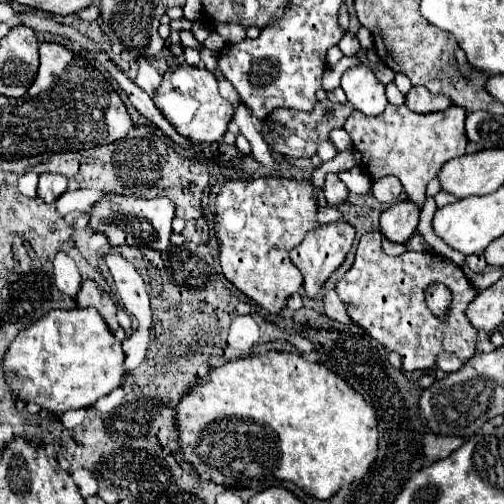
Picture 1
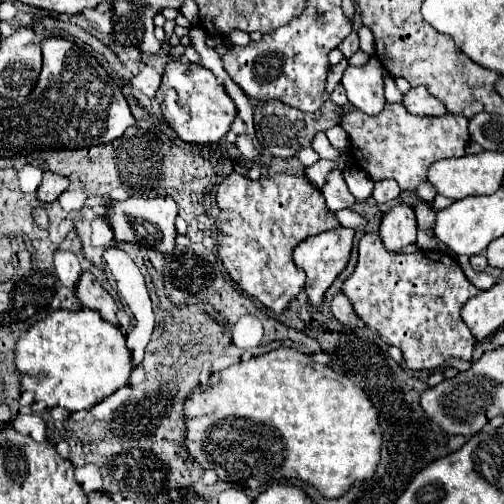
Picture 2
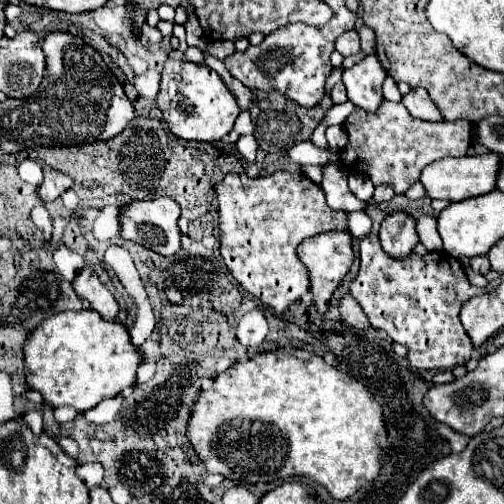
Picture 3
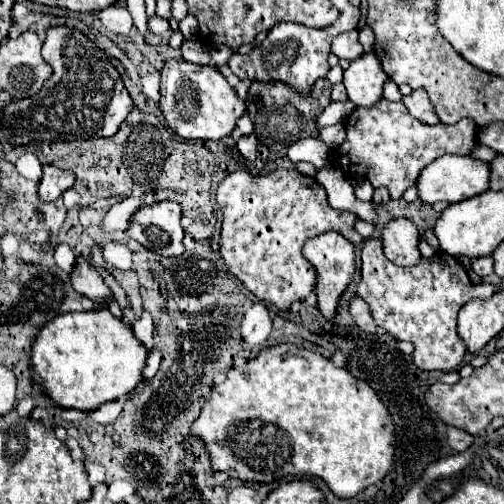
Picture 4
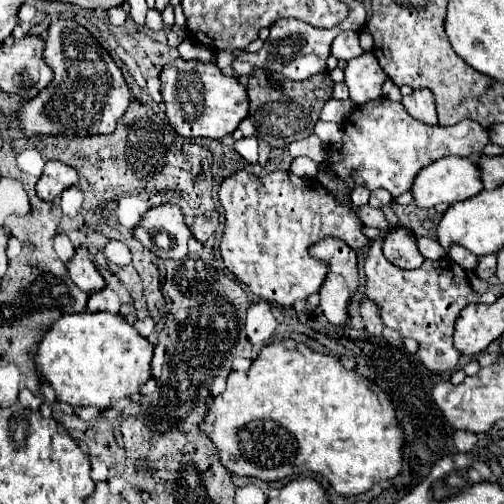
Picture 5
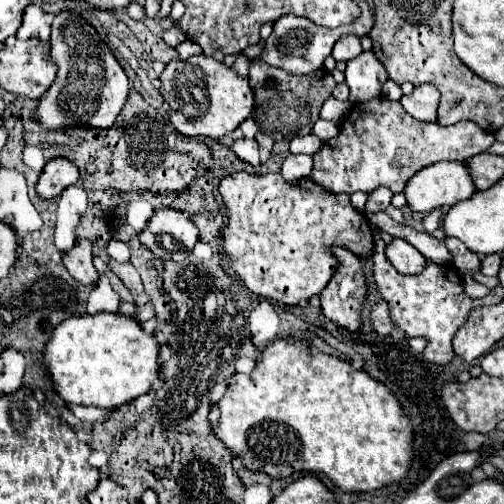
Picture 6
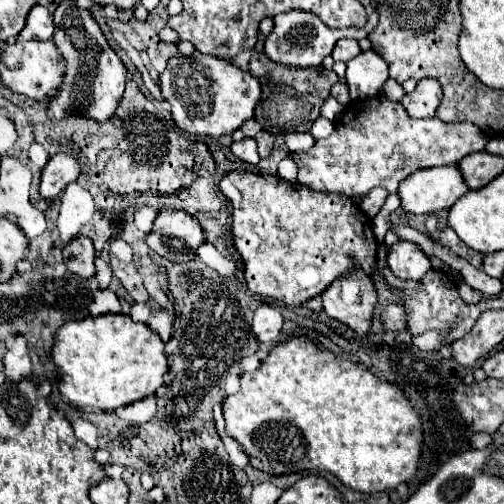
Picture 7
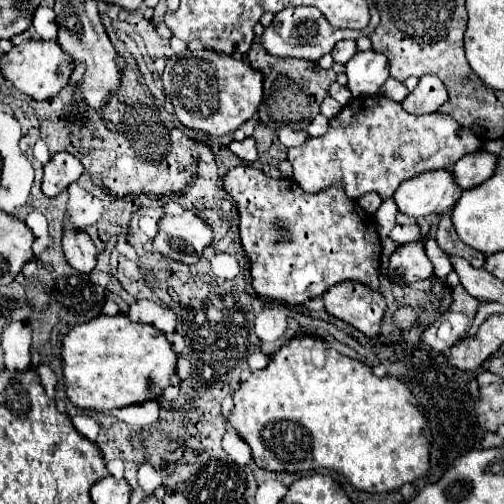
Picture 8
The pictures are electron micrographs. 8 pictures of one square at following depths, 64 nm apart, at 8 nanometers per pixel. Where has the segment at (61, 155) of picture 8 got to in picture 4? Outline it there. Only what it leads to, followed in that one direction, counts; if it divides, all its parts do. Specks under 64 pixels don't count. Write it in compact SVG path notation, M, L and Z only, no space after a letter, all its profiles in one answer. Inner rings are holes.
M44 166L44 176L38 184L38 196L42 202L54 202L62 192L74 186L74 176L56 166Z

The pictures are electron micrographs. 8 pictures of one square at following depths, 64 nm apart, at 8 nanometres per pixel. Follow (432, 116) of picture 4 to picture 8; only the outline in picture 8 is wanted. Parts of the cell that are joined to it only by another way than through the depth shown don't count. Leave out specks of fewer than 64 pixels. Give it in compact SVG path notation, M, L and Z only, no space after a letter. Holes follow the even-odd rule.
M422 76L418 86L404 98L402 106L410 114L430 114L436 112L448 100L448 92L440 78Z

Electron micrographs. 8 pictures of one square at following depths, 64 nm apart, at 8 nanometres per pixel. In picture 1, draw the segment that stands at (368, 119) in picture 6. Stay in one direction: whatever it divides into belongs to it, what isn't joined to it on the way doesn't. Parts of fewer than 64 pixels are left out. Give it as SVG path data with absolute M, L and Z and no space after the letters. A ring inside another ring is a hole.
M388 104L386 110L376 118L364 116L362 112L354 110L346 120L344 130L354 140L354 148L362 152L362 166L366 168L372 180L380 180L390 174L400 178L408 198L422 206L428 182L436 178L436 174L448 160L464 156L464 148L468 144L464 132L464 118L466 110L456 104L448 110L430 114L416 114L408 110L404 104Z

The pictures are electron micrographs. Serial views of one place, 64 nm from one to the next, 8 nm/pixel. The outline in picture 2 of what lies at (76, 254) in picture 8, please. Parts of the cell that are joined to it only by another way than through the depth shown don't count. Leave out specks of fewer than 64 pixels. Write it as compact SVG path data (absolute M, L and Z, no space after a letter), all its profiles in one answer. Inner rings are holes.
M84 272L80 276L80 284L76 286L76 298L82 302L82 306L98 310L106 322L118 324L118 320L116 320L118 306L116 306L114 298L98 284L98 280L90 272Z

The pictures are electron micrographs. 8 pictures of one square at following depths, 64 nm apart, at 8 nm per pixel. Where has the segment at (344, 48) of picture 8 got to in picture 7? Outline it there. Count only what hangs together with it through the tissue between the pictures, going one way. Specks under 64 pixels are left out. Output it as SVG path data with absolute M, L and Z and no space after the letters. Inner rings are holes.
M342 38L336 42L334 46L334 52L332 52L332 58L334 60L342 60L342 62L348 62L352 60L354 56L358 56L362 50L358 46L358 40L352 40L352 38Z

